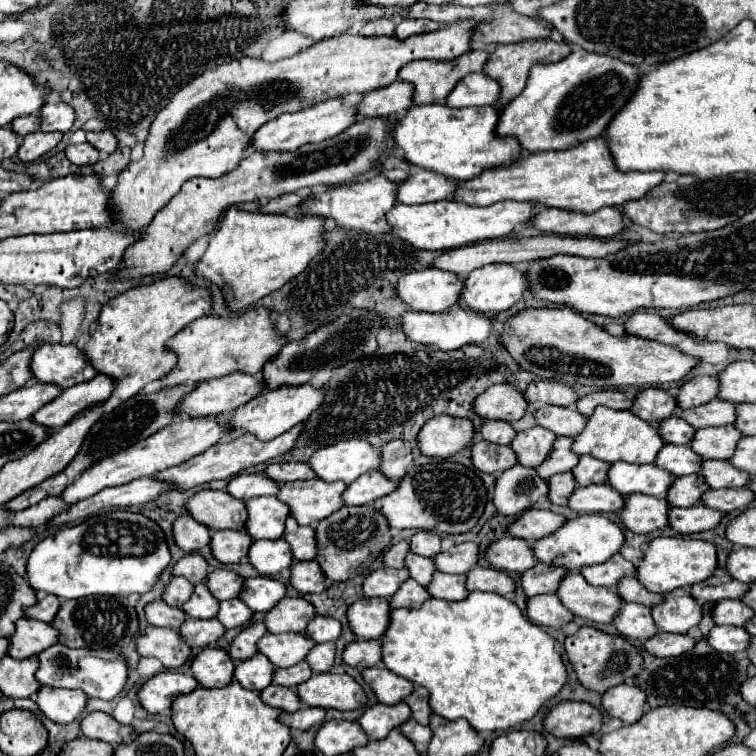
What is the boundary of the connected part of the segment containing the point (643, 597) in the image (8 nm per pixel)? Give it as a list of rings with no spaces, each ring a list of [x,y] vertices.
[[[623,577],[615,591],[619,593],[619,597],[625,601],[625,603],[641,603],[645,607],[655,607],[663,601],[663,595],[655,595],[655,593],[649,593],[647,589],[643,589],[643,585],[639,585],[639,581],[635,577]]]

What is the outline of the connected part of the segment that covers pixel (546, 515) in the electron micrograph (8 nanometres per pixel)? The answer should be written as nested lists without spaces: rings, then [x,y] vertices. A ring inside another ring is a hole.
[[[531,507],[523,515],[519,515],[513,523],[507,525],[507,533],[511,537],[519,537],[519,539],[531,543],[547,533],[553,533],[563,521],[565,521],[563,515]]]

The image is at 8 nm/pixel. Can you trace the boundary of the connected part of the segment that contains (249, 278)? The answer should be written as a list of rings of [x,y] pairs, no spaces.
[[[231,207],[223,215],[219,229],[211,235],[211,243],[195,271],[219,287],[225,285],[231,291],[225,293],[227,305],[233,311],[241,311],[303,273],[307,265],[323,253],[327,245],[325,233],[327,229],[323,217],[289,217],[261,211],[251,213]]]

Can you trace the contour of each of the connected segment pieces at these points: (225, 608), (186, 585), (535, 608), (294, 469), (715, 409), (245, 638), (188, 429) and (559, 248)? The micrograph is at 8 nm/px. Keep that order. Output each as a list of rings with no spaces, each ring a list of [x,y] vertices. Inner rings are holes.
[[[227,599],[219,603],[219,613],[217,619],[227,627],[241,627],[251,619],[251,609],[247,609],[247,605],[243,605],[243,601],[239,599]]]
[[[173,577],[169,581],[169,585],[165,587],[161,601],[165,601],[171,607],[181,607],[183,601],[187,601],[187,597],[191,597],[191,593],[193,593],[193,585],[185,577]]]
[[[555,593],[529,597],[527,599],[527,617],[535,625],[543,625],[543,627],[561,627],[573,619],[573,615],[561,605],[561,601]]]
[[[271,463],[265,469],[265,475],[277,483],[289,483],[297,479],[313,479],[311,467],[307,463]]]
[[[713,399],[707,405],[691,407],[681,413],[681,417],[695,429],[699,427],[719,427],[719,425],[731,425],[735,421],[735,405],[727,401]]]
[[[257,621],[257,623],[253,623],[253,625],[245,627],[245,629],[231,641],[229,651],[227,651],[229,657],[231,657],[235,663],[253,657],[253,655],[257,653],[255,643],[257,643],[259,637],[263,637],[265,633],[267,633],[267,629],[265,629],[265,625],[263,625],[261,621]]]
[[[187,417],[187,419],[173,421],[171,425],[167,425],[167,429],[161,429],[159,433],[147,437],[147,441],[137,441],[135,445],[115,453],[113,457],[105,457],[103,461],[99,461],[99,465],[87,469],[87,473],[83,473],[83,477],[79,477],[79,481],[75,481],[75,485],[69,485],[61,497],[63,497],[63,501],[69,501],[69,505],[71,505],[81,499],[93,497],[95,493],[99,493],[107,487],[125,485],[139,477],[155,477],[157,473],[161,473],[169,467],[181,465],[183,461],[207,451],[211,445],[219,443],[229,433],[231,433],[231,429],[227,429],[227,423],[221,423],[217,417]]]
[[[539,235],[531,239],[491,239],[481,241],[475,245],[465,245],[459,249],[445,251],[439,259],[433,261],[433,267],[457,273],[459,277],[467,277],[467,273],[481,269],[489,263],[531,263],[537,259],[547,259],[553,255],[579,255],[579,257],[605,257],[609,253],[615,253],[617,249],[623,249],[627,241],[615,241],[615,239],[595,239],[595,237],[571,237],[571,235]]]

